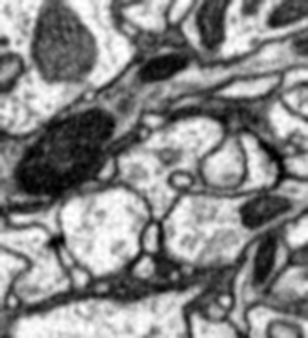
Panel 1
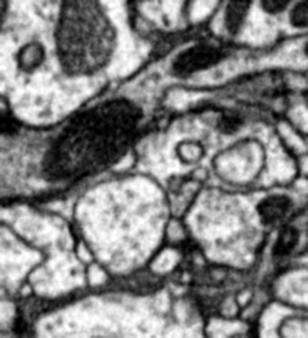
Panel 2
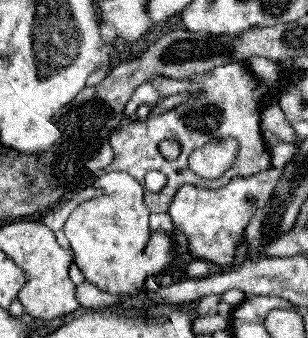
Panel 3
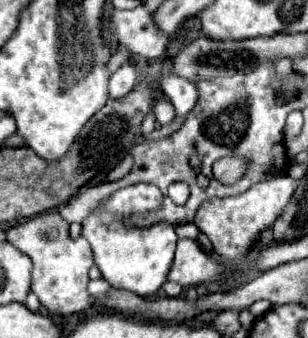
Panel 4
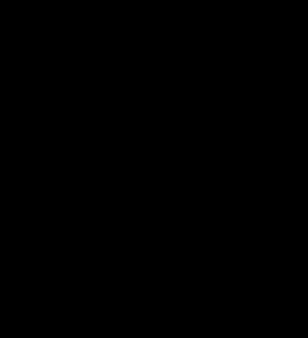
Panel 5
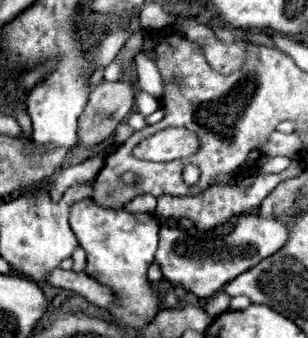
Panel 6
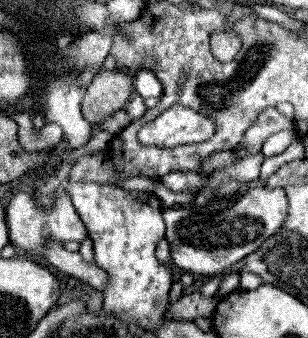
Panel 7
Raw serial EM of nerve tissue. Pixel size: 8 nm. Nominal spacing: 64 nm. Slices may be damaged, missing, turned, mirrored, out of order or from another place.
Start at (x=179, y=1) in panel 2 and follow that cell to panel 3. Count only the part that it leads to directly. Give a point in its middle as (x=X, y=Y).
(x=127, y=15)

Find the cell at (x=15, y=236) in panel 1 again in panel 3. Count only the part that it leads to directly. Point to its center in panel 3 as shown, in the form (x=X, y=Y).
(x=49, y=294)

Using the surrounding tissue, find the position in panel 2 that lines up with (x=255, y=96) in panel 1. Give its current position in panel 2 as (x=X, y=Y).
(x=276, y=93)

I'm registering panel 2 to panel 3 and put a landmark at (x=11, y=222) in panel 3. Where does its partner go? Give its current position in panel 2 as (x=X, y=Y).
(x=22, y=201)

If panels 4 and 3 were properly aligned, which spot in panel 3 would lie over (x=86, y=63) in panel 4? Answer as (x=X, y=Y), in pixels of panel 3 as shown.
(x=66, y=50)

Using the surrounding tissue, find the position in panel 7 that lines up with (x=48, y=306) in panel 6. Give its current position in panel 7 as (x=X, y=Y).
(x=56, y=292)

